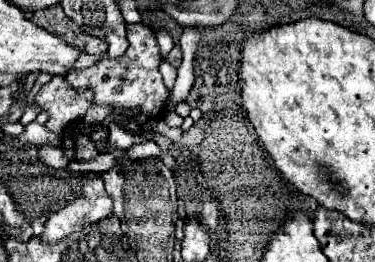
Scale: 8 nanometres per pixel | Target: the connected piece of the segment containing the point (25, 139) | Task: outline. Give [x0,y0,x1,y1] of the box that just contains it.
[17,121,62,147]

